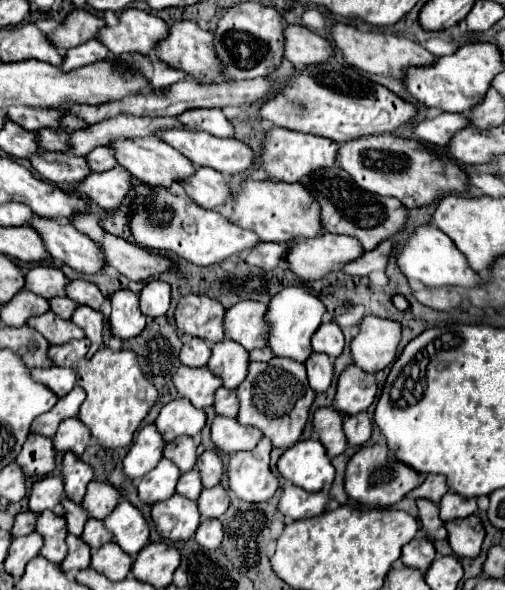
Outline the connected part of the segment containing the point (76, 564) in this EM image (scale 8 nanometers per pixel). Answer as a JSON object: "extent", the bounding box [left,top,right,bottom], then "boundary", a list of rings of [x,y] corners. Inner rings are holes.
{"extent":[60,534,90,572],"boundary":[[[68,534],[66,544],[68,544],[68,556],[60,564],[60,568],[64,572],[76,572],[76,570],[88,568],[90,566],[90,548],[72,534]]]}

